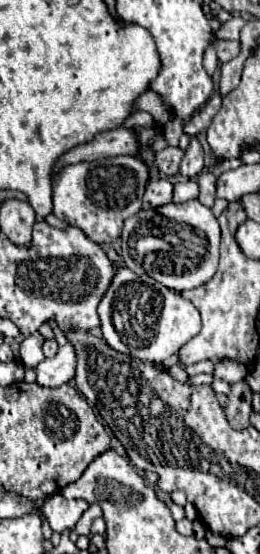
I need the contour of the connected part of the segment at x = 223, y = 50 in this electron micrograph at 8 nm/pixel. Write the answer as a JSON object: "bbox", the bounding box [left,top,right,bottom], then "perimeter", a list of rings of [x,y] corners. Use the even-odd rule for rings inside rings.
{"bbox":[214,40,240,62],"perimeter":[[[216,40],[214,48],[220,62],[228,62],[240,54],[240,40]]]}

